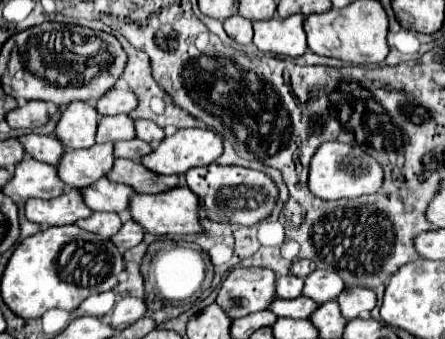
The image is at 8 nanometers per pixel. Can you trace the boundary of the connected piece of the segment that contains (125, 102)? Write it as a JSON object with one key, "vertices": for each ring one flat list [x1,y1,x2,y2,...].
{"vertices":[[113,88,103,98,95,102,95,108,101,116,113,116,113,114,131,114,137,108,137,96,133,92]]}

